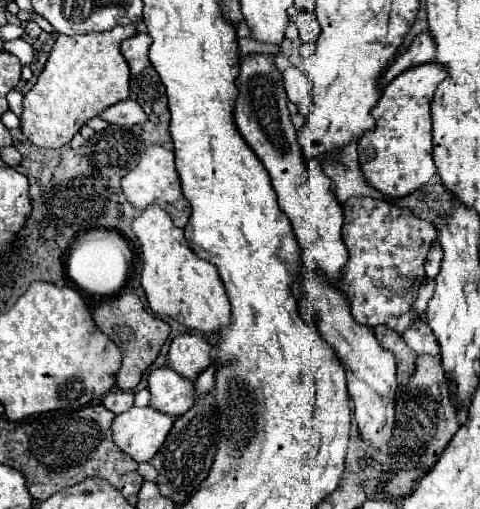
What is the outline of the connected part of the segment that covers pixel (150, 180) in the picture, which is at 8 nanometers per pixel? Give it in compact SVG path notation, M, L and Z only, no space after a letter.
M151 144L143 158L139 160L139 164L133 168L133 172L129 172L123 180L121 180L121 188L125 198L137 206L137 208L145 208L147 204L159 204L163 206L171 220L175 222L175 226L185 228L187 220L189 220L189 204L181 192L181 180L177 176L177 168L175 168L175 160L173 160L173 150L163 148L161 144Z

